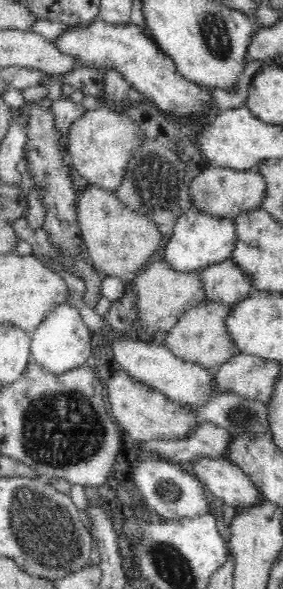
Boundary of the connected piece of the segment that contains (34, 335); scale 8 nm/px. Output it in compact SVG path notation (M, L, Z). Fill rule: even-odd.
M65 303L50 311L31 333L30 357L37 360L47 372L61 375L65 371L77 369L85 364L93 351L91 341L93 341L91 331L83 320L79 308Z

